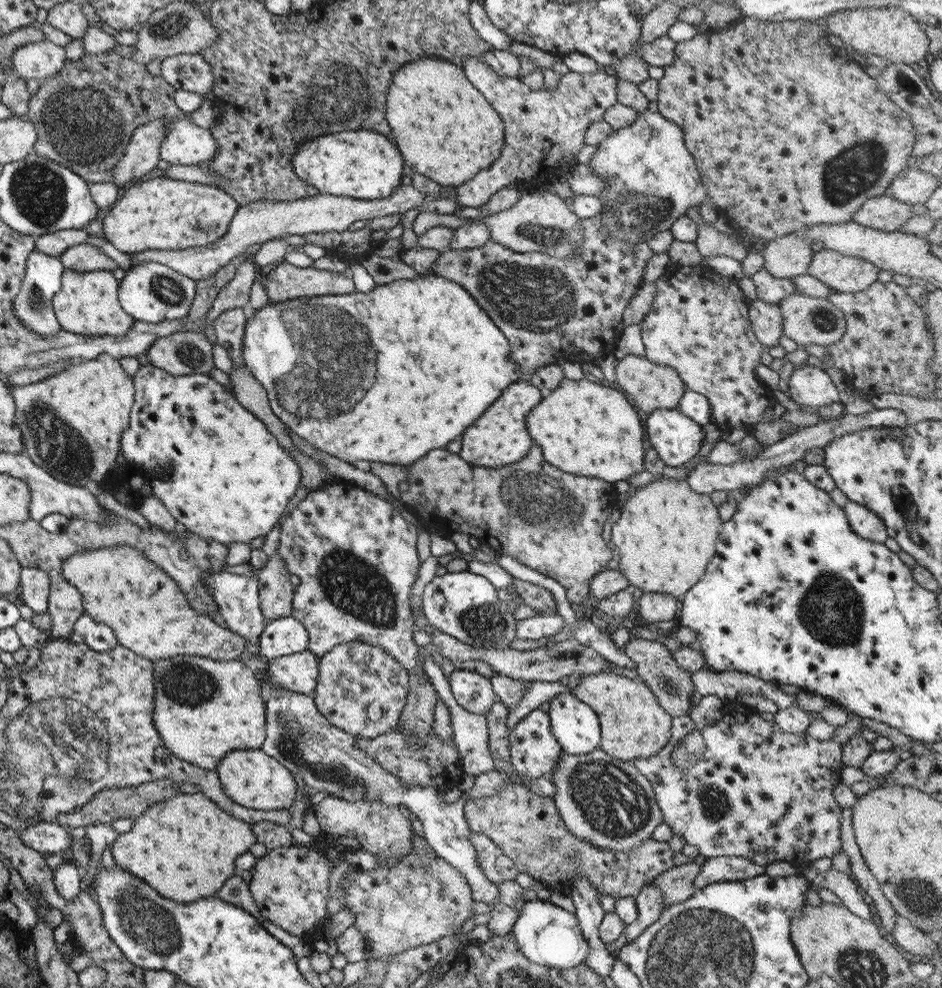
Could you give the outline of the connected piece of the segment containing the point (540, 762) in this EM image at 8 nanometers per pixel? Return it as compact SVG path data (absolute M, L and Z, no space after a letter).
M534 708L522 718L512 730L509 730L508 750L513 770L533 780L543 774L552 773L556 760L561 754L561 747L551 734L546 712Z

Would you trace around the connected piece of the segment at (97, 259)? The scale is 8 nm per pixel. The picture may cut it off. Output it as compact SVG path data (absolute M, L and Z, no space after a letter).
M87 243L70 246L62 252L60 259L65 269L71 269L71 272L85 272L87 275L93 270L116 269L114 260L103 254L99 247Z

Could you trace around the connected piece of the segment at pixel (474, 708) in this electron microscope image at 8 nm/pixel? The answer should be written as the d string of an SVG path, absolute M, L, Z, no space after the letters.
M453 669L448 685L455 702L473 714L487 714L497 699L491 683L475 671Z

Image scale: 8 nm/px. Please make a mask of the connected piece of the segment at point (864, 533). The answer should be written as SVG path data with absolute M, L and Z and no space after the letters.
M848 501L842 510L853 534L871 541L871 543L883 543L885 541L887 536L883 522L866 507Z

